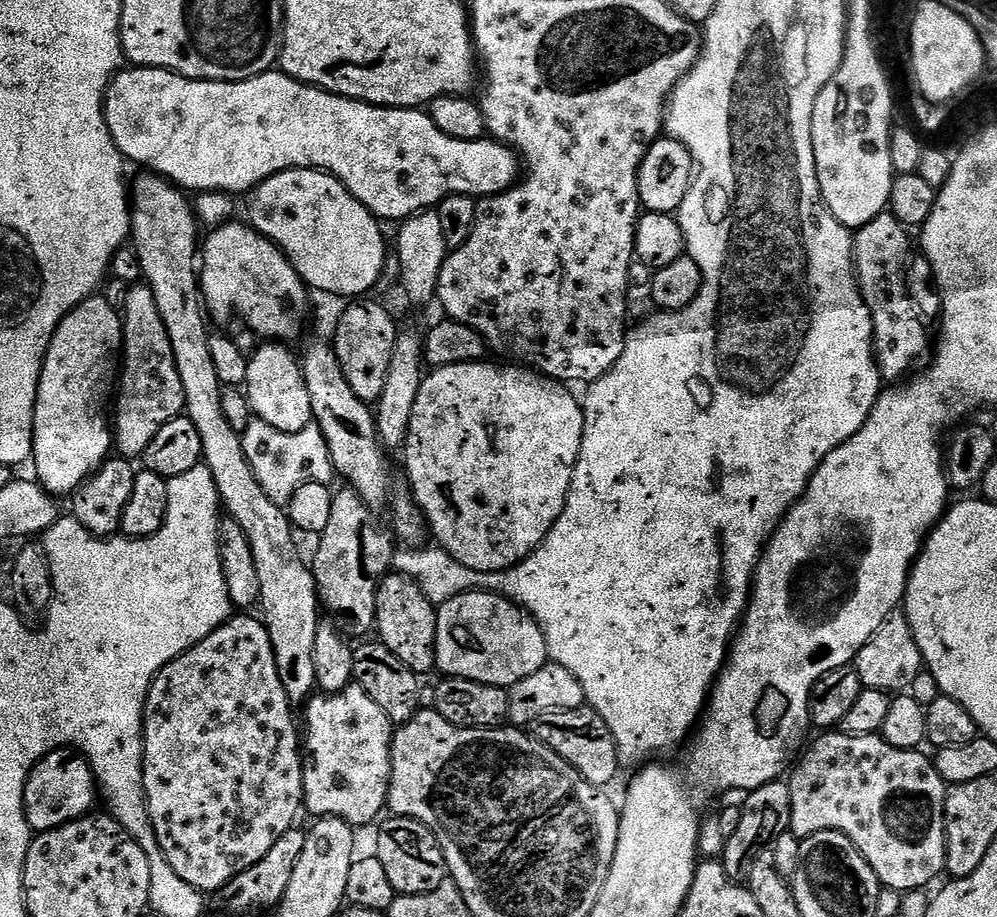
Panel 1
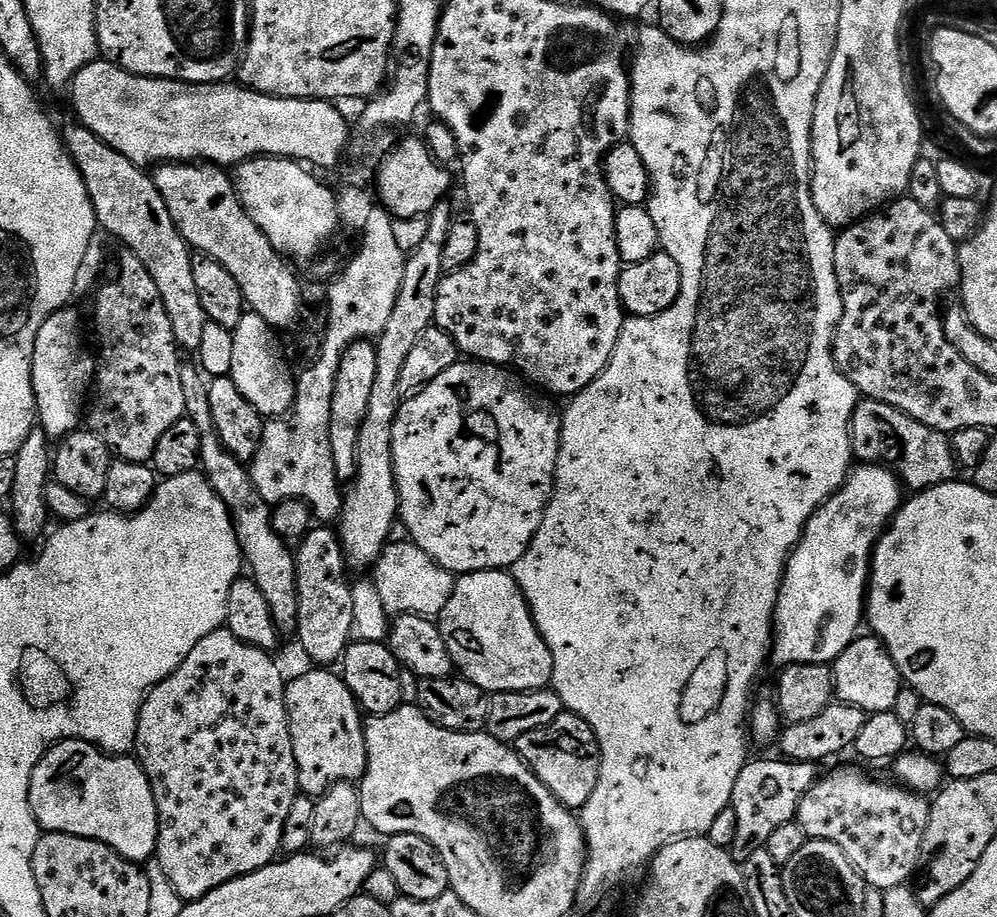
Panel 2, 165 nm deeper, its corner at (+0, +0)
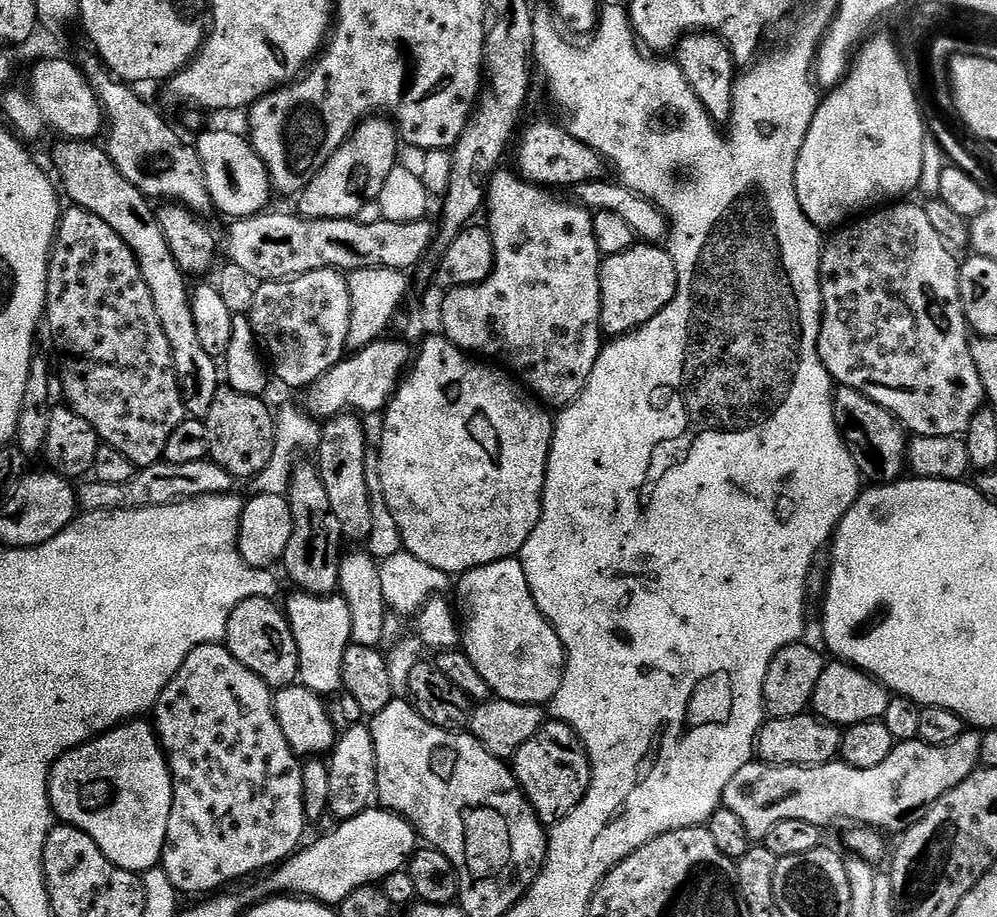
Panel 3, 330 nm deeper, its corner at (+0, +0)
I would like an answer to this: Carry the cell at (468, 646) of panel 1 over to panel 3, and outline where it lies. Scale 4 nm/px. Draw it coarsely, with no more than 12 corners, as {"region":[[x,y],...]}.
{"region":[[519,559],[454,584],[492,696],[547,705],[566,653]]}

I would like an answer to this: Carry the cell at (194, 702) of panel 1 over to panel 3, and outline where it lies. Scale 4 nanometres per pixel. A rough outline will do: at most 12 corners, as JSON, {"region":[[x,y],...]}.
{"region":[[203,644],[156,699],[162,867],[194,898],[284,863],[301,757]]}

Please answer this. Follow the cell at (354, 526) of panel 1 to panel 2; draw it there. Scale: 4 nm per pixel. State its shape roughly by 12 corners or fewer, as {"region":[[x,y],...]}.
{"region":[[448,202],[407,253],[375,341],[378,374],[358,430],[341,544],[384,551],[400,514],[392,431],[402,366],[433,327]]}

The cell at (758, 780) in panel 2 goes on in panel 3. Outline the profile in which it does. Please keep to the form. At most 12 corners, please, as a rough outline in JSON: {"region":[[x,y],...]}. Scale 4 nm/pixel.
{"region":[[979,731],[886,762],[753,762],[726,786],[753,842],[786,818],[900,834],[980,764]]}

